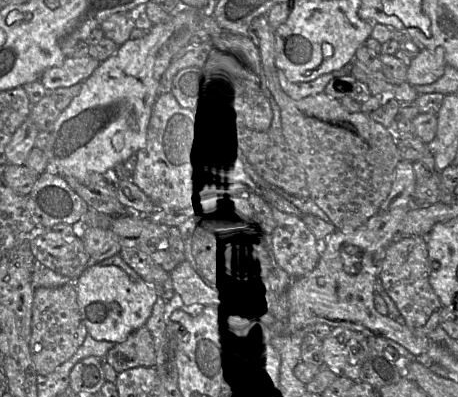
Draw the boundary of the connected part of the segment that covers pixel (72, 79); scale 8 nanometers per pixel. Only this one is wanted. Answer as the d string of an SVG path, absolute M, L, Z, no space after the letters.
M89 55L74 58L67 57L61 65L47 69L39 78L47 91L60 87L69 87L85 81L100 62Z

